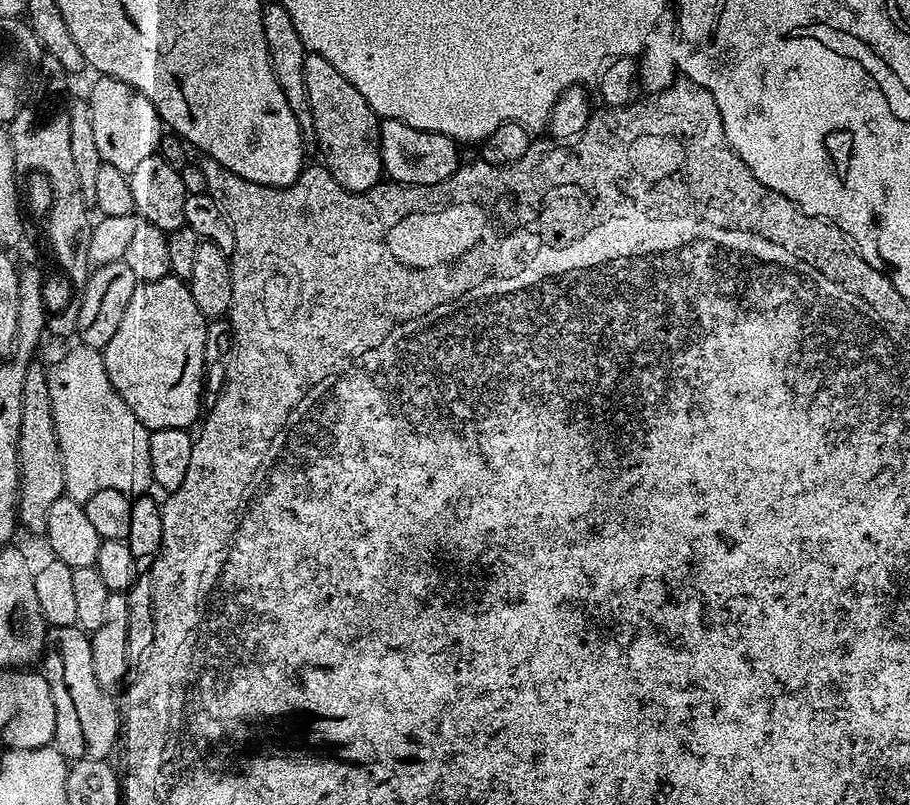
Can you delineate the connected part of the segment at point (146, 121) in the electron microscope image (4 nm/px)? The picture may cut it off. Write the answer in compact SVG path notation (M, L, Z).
M100 76L87 97L90 118L94 122L94 143L103 163L114 166L114 170L129 173L144 159L157 155L162 135L162 121L154 102L146 98L134 86L113 76Z

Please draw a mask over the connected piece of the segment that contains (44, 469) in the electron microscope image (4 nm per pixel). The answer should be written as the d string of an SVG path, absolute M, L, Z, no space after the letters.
M33 362L26 370L26 387L22 394L22 438L20 450L20 511L18 520L32 532L46 533L46 518L50 518L50 506L65 495L64 463L58 446L58 434L54 422L54 406L50 404L48 368Z

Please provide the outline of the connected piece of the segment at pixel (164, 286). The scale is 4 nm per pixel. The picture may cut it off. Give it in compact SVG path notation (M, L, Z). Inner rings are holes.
M169 274L154 282L137 283L134 298L130 298L130 306L126 306L126 314L122 314L118 331L102 351L106 374L110 374L114 390L118 390L122 402L134 410L134 418L138 418L138 422L142 422L145 428L191 429L201 419L200 395L206 392L204 351L207 329L206 317L198 310L185 281Z

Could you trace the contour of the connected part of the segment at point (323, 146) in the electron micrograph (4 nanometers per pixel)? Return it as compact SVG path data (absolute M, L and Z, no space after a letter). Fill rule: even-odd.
M309 52L306 58L306 94L310 102L310 110L314 118L314 130L316 131L315 143L320 144L320 152L324 155L322 160L323 167L327 168L328 173L332 175L348 192L365 192L381 183L384 167L382 166L382 154L380 153L380 121L381 117L376 115L376 111L318 54Z

